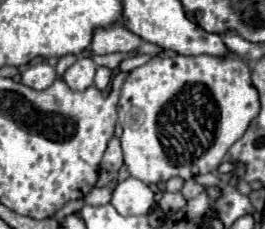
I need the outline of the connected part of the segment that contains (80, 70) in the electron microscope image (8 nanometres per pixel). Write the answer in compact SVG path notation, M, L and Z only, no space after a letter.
M78 58L66 72L64 72L64 82L72 90L86 90L88 86L94 84L94 74L96 74L96 64L92 58Z

